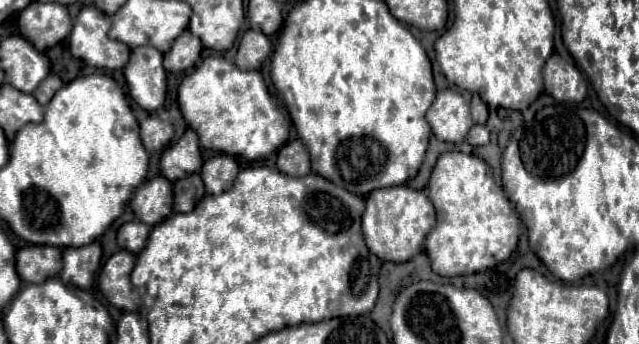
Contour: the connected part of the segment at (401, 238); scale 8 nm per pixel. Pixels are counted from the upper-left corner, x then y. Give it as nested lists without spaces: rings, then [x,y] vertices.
[[[391,186],[385,190],[373,190],[367,196],[367,210],[363,214],[363,236],[367,248],[379,260],[405,262],[423,250],[423,240],[435,226],[435,210],[431,200],[409,186]]]

